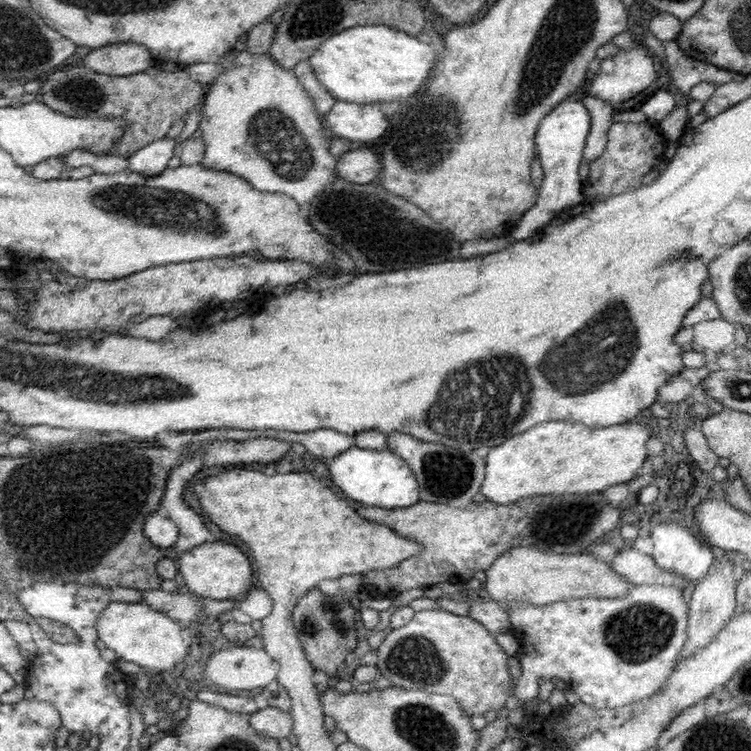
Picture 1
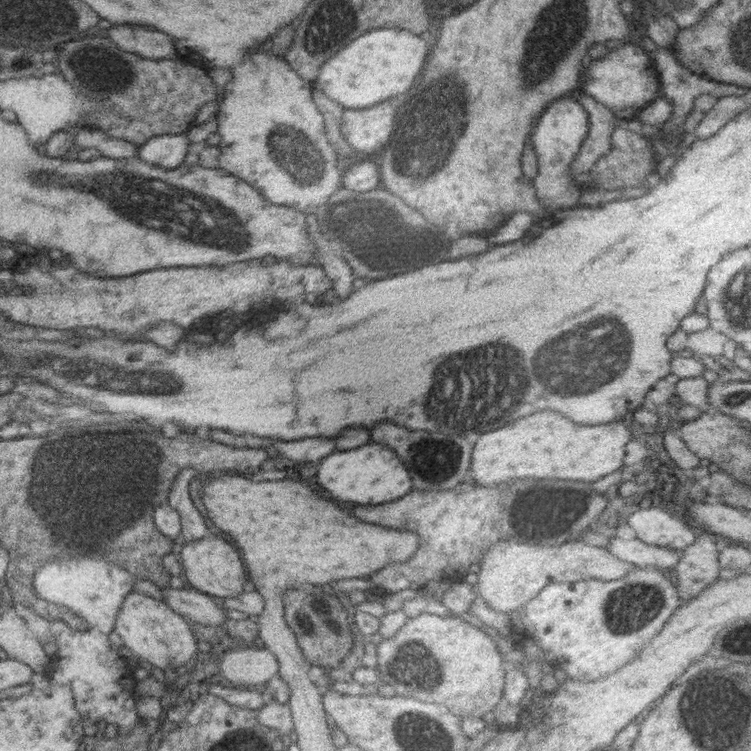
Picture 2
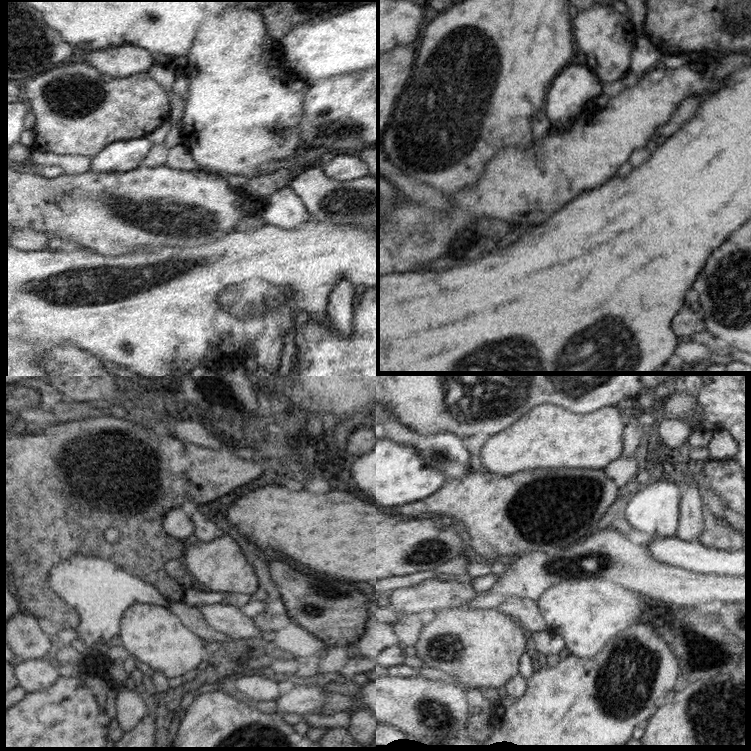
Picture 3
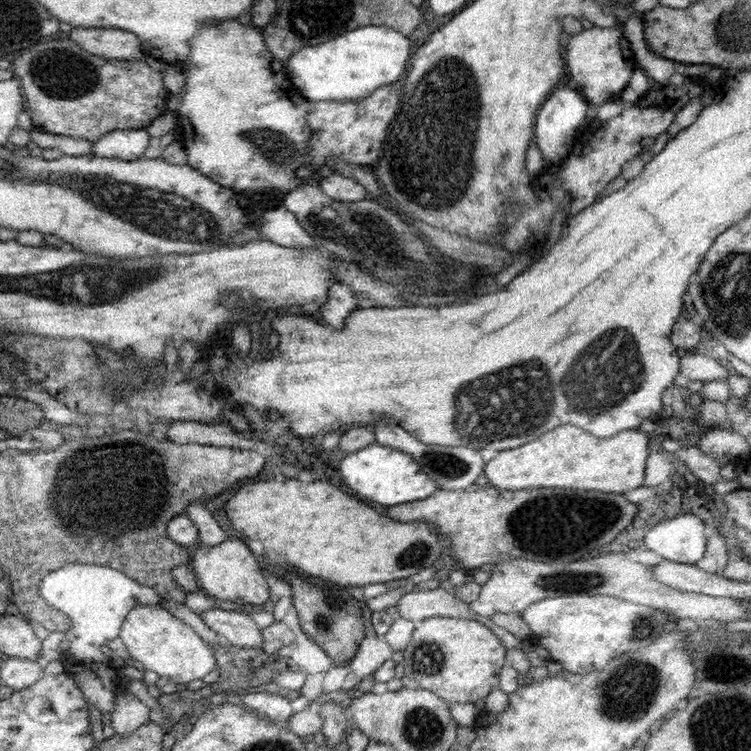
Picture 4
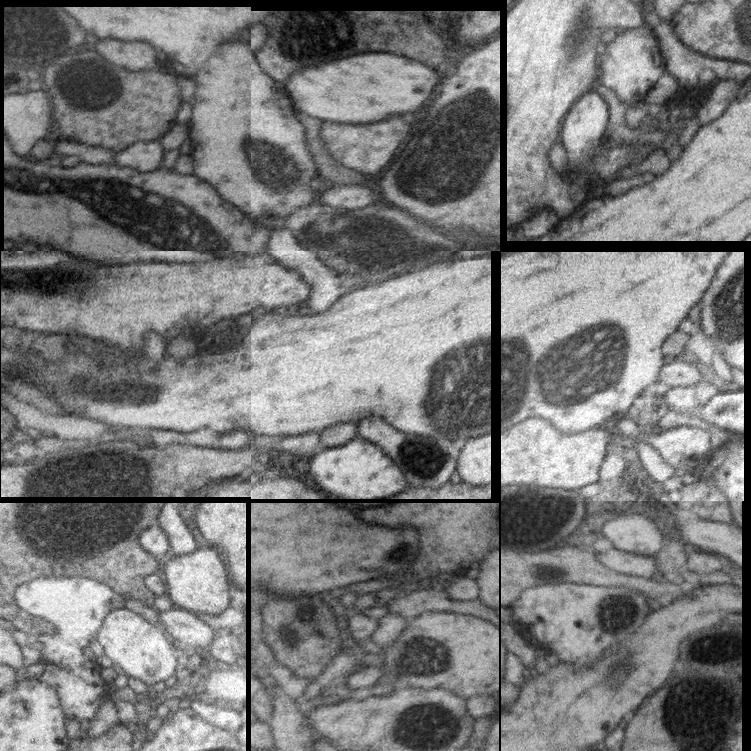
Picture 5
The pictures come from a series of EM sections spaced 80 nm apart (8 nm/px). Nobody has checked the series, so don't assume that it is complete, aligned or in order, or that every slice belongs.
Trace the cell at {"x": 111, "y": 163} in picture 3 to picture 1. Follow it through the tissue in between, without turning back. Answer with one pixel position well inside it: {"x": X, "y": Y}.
{"x": 153, "y": 160}

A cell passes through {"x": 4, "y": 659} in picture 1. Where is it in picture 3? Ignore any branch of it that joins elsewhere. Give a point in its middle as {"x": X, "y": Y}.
{"x": 24, "y": 637}

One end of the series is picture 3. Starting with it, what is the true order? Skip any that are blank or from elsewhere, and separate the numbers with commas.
3, 4, 5, 2, 1

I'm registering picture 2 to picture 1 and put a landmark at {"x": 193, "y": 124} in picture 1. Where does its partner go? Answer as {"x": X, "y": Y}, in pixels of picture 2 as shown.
{"x": 216, "y": 126}

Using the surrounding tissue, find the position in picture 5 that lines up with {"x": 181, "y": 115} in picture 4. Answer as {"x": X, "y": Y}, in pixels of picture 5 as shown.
{"x": 187, "y": 125}

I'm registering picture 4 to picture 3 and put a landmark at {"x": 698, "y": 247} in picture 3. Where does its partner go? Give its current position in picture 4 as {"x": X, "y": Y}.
{"x": 686, "y": 251}

